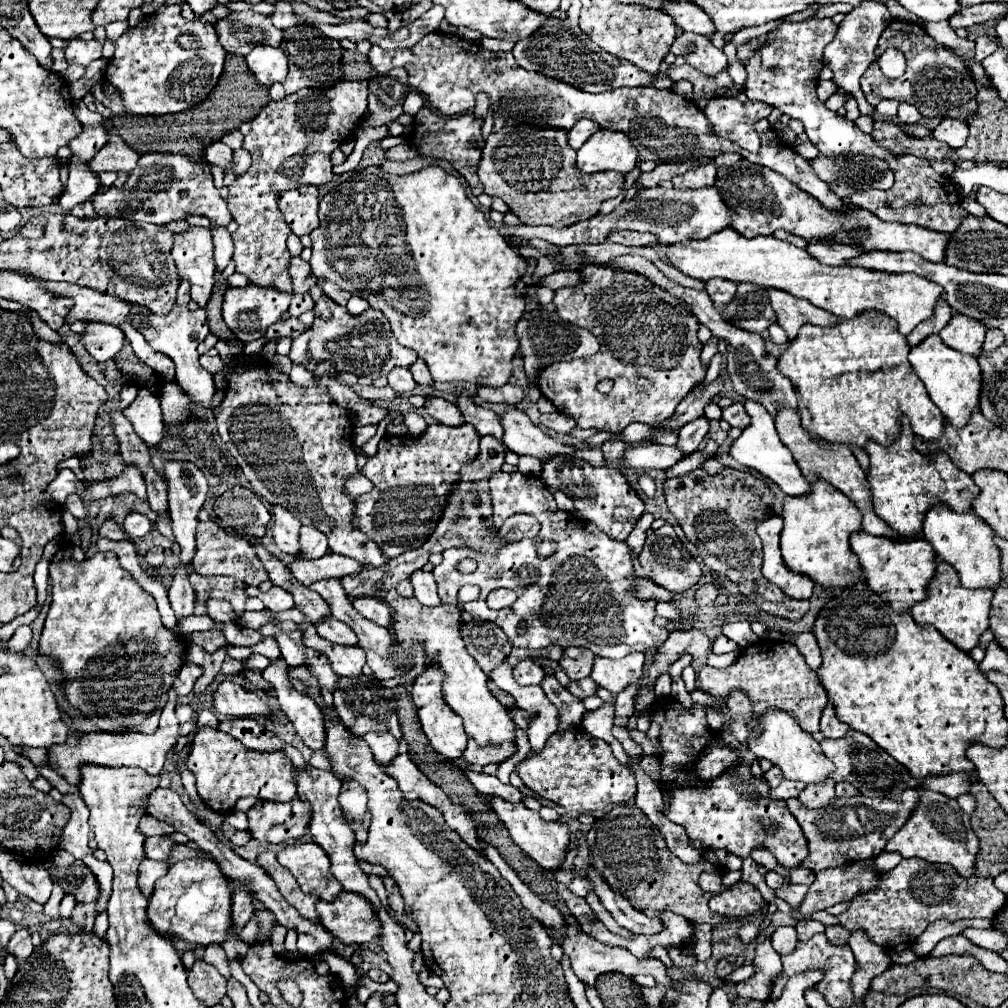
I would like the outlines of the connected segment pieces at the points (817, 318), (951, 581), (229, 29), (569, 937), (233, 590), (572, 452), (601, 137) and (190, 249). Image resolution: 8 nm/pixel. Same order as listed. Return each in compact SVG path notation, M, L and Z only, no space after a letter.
M768 290L768 296L772 300L772 308L776 310L778 316L778 324L786 330L788 338L794 340L798 336L798 330L804 324L814 324L814 326L836 326L836 322L840 322L836 316L832 316L830 312L824 312L820 308L816 308L814 304L810 304L804 298L796 298L790 296L788 292L780 292L780 290Z
M938 562L936 576L932 578L928 598L914 604L910 614L916 620L916 624L920 624L920 626L932 624L956 648L960 648L962 652L970 652L974 646L978 646L978 640L984 634L984 630L988 630L988 610L990 610L992 594L994 594L992 590L964 588L960 584L960 578L954 568L946 562Z
M246 10L232 12L230 18L224 18L216 24L220 44L230 54L246 56L256 44L278 48L284 40L284 30L276 28L268 16Z
M566 926L566 928L568 928L568 934L566 934L564 942L562 942L562 950L570 956L572 968L574 968L574 972L576 972L576 976L578 976L584 984L588 984L588 986L594 988L600 974L606 974L606 972L620 972L620 974L628 974L628 976L634 976L634 974L650 974L650 976L654 976L654 978L658 980L658 984L664 986L678 985L676 981L666 976L666 968L664 968L664 964L662 964L660 960L654 960L654 958L636 960L636 956L632 956L632 954L630 954L628 950L624 950L624 948L616 948L616 946L602 944L602 942L598 942L596 938L584 934L584 932L578 930L578 928L570 928L570 926Z
M190 574L190 582L196 590L196 608L194 608L196 614L204 614L206 598L228 600L238 616L244 612L248 600L244 582L230 576L200 576L200 574Z
M510 408L504 414L502 426L504 426L502 440L506 448L518 456L534 456L540 458L542 462L550 460L552 456L572 456L584 462L592 462L594 466L606 464L600 448L572 448L560 440L554 440L552 436L544 434L538 426L534 426L530 418L516 408Z
M598 130L590 140L578 150L576 168L584 174L616 170L628 174L638 162L638 150L630 138L622 132Z
M190 226L188 232L176 234L172 258L178 268L180 280L188 280L192 284L192 300L204 308L212 296L214 288L214 258L212 258L212 234L206 228Z

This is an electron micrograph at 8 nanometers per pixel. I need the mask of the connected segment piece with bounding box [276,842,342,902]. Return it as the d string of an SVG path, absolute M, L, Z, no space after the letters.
M312 844L284 846L276 854L278 862L292 872L304 894L318 896L324 902L332 902L340 892L340 882L330 876L330 860L326 852Z

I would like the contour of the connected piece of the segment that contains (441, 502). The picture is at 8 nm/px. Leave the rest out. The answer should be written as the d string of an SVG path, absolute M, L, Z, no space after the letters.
M432 424L422 438L384 436L378 444L378 454L368 458L366 466L362 468L374 488L372 492L356 498L352 526L362 532L384 526L384 532L376 534L376 544L388 558L420 548L434 532L448 504L448 494L460 482L460 468L478 456L478 444L480 434L472 424L462 424L456 428Z

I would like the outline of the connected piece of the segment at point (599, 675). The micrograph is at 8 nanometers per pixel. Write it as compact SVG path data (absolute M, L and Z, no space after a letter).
M634 652L634 654L628 654L622 660L596 658L590 678L598 686L610 690L612 694L618 694L626 686L638 682L642 672L644 672L644 656L640 652Z

